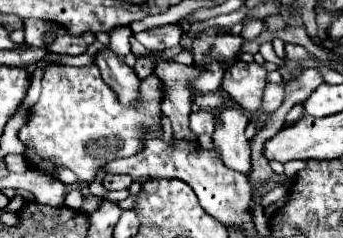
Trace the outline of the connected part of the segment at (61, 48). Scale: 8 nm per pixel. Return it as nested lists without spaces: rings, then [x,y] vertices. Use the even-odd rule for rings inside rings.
[[[25,19],[25,43],[29,47],[43,47],[51,53],[61,55],[81,55],[93,41],[95,41],[93,33],[83,33],[75,37],[67,29],[51,21]]]

